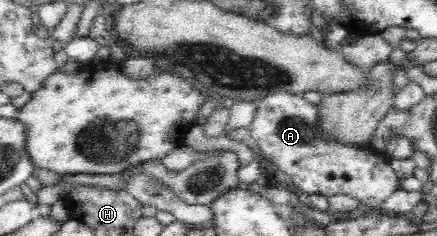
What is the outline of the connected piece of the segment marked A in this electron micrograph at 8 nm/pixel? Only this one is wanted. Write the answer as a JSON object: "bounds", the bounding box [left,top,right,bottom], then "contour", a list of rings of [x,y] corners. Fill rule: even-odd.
{"bounds":[248,88,401,207],"contour":[[[282,88],[267,91],[254,102],[255,110],[252,121],[248,125],[249,134],[267,162],[276,169],[284,171],[293,180],[292,183],[298,192],[324,195],[326,198],[332,195],[346,195],[360,205],[380,207],[390,195],[401,188],[401,180],[390,168],[389,158],[386,156],[380,156],[380,153],[373,155],[363,147],[338,146],[337,143],[328,146],[322,138],[318,137],[315,130],[317,106],[308,103],[301,94],[293,94]]]}

